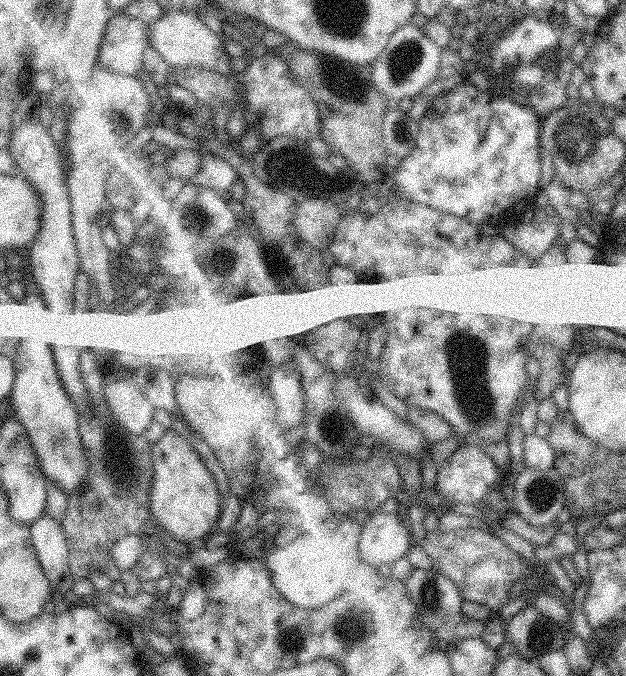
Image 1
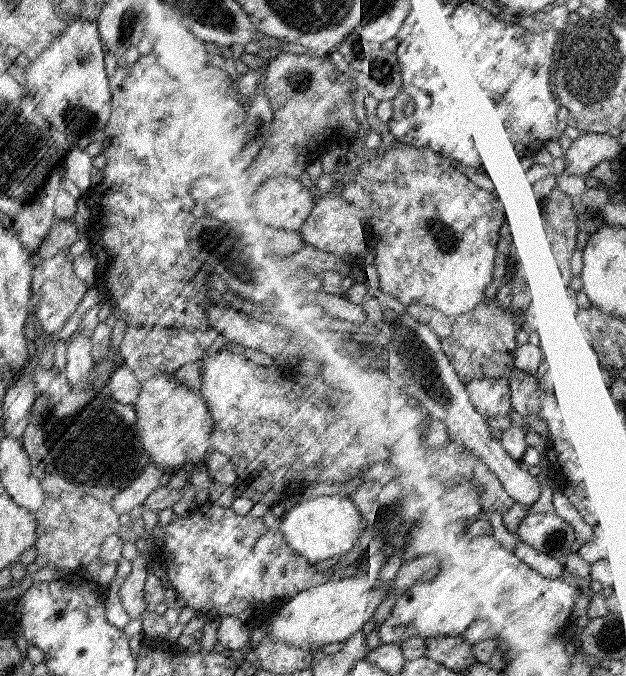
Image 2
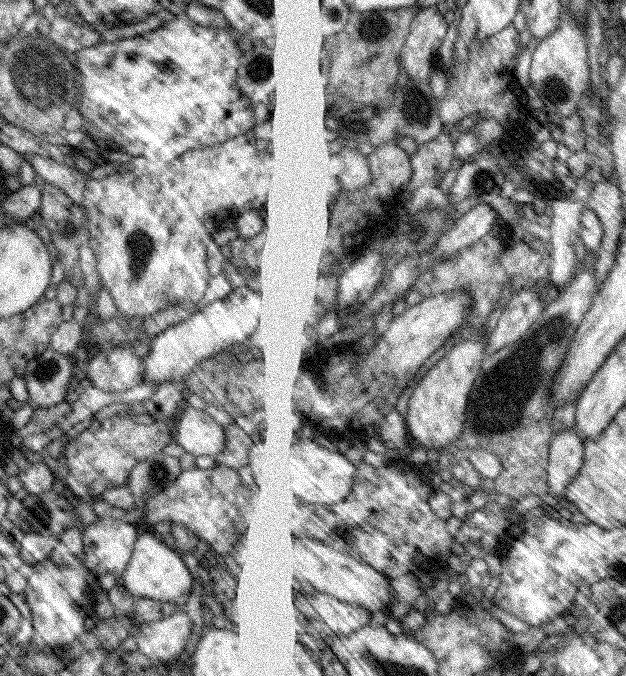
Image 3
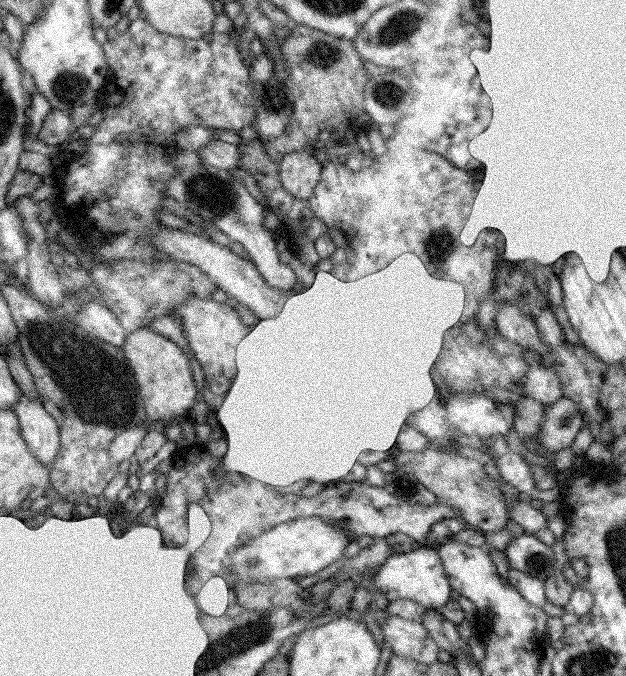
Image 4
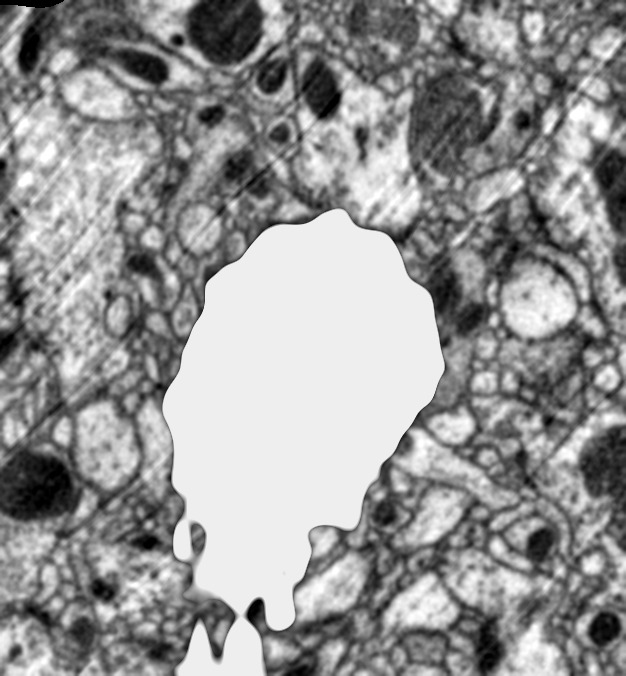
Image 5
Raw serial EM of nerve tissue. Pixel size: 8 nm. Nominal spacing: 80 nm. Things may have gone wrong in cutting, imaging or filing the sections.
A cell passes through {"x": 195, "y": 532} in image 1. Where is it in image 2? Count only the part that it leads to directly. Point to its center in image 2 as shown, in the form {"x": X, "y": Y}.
{"x": 175, "y": 424}

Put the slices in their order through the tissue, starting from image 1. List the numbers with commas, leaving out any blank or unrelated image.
1, 3, 4, 2, 5

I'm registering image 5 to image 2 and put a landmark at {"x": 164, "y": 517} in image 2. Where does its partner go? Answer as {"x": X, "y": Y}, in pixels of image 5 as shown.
{"x": 106, "y": 547}

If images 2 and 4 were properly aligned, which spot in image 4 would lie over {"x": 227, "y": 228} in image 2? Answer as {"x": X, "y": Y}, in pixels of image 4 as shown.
{"x": 233, "y": 179}

